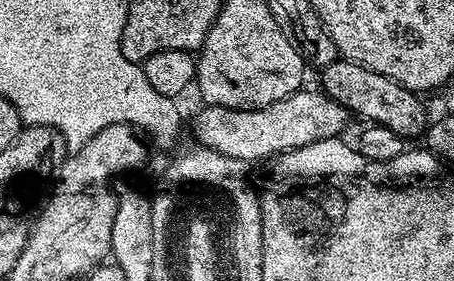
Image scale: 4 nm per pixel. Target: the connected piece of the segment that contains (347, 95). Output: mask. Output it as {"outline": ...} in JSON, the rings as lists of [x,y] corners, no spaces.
{"outline":[[[339,57],[334,63],[321,68],[321,90],[329,99],[334,99],[350,112],[351,116],[358,115],[367,124],[379,123],[388,129],[392,129],[398,135],[411,137],[421,136],[427,129],[430,117],[426,115],[426,109],[421,99],[415,92],[402,87],[396,81],[384,77],[384,73],[376,73],[364,65],[356,65],[352,61]]]}

